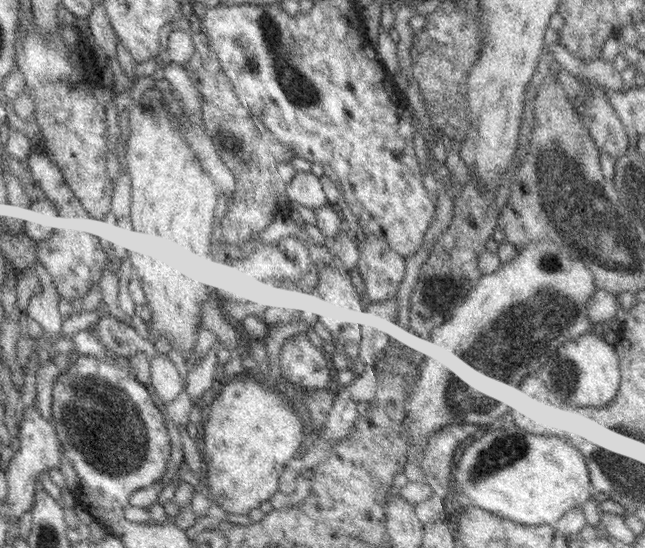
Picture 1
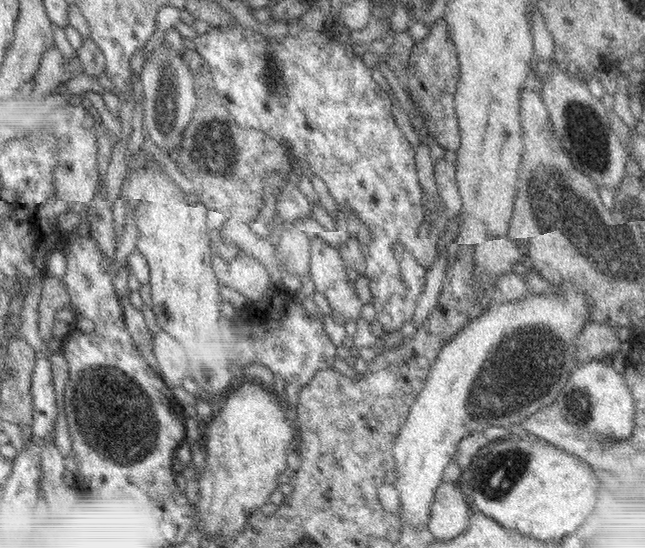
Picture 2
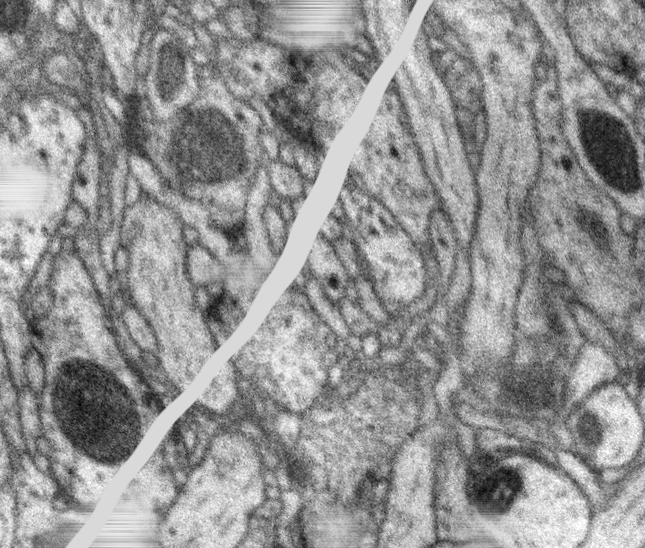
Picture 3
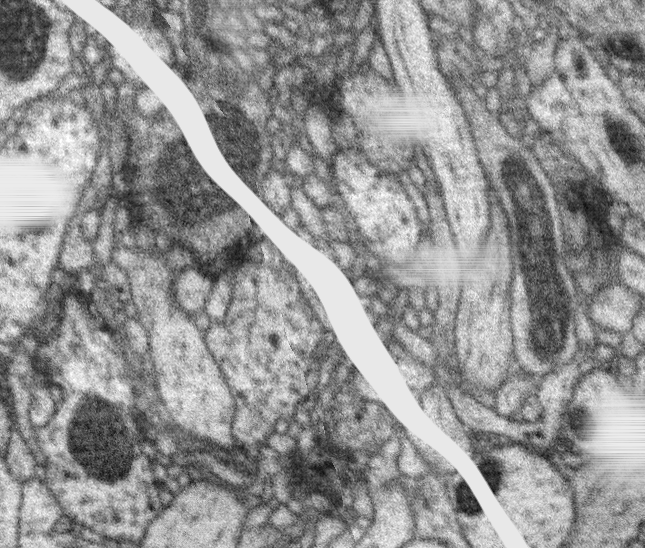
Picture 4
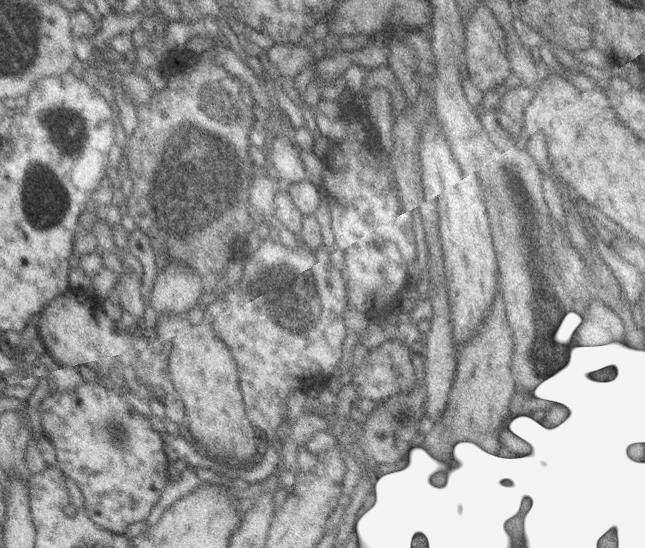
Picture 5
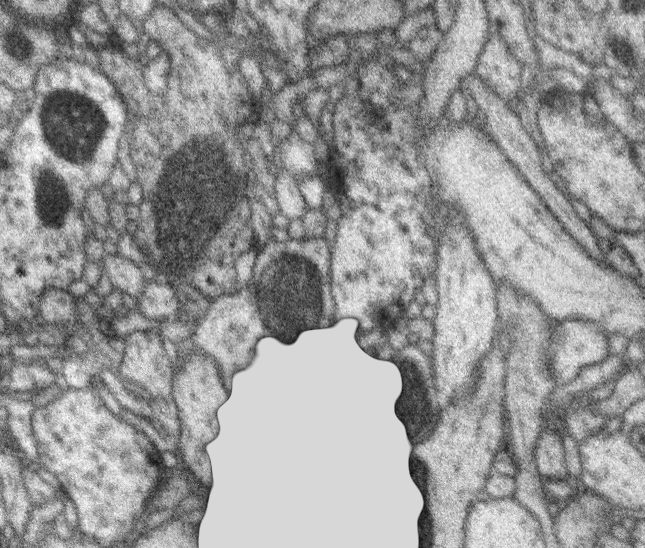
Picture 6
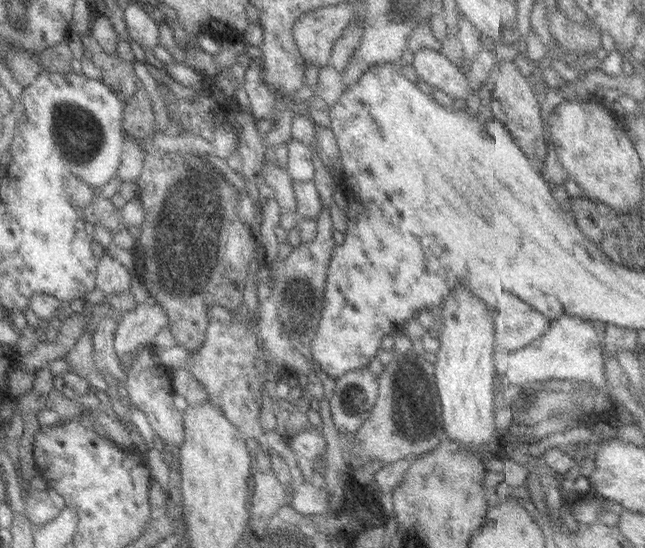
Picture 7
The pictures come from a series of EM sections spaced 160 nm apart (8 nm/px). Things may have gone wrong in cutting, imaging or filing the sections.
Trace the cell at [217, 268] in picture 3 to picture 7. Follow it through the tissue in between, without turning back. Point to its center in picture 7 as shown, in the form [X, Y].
[138, 330]

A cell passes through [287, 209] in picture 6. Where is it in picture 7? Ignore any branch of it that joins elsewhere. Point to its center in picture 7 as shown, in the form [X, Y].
[274, 177]

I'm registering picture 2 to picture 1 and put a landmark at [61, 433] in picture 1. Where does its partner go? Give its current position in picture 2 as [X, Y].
[70, 419]

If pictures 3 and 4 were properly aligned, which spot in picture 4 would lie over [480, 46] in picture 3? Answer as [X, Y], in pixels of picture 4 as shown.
[477, 30]

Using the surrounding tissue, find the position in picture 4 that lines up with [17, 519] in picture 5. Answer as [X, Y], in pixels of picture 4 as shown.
[5, 537]

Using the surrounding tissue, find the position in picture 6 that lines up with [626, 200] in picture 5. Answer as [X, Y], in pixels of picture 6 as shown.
[620, 203]

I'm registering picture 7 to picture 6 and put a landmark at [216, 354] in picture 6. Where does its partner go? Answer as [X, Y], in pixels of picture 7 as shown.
[215, 365]

